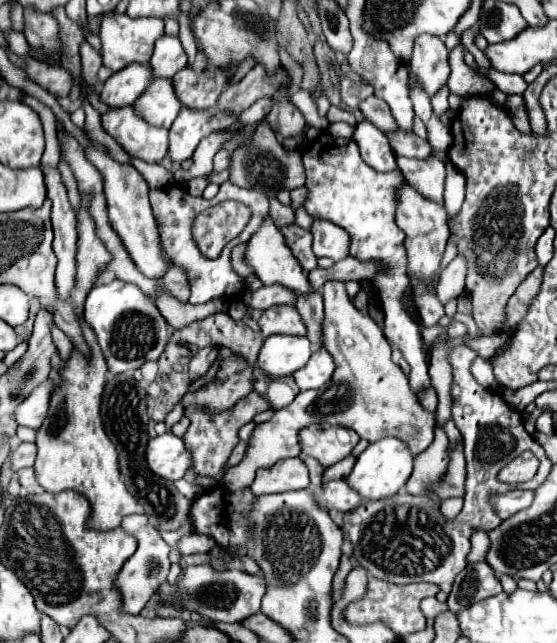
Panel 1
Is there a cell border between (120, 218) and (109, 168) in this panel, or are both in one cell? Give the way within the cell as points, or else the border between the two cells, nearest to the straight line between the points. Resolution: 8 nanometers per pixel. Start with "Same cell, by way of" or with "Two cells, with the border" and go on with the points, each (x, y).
Same cell, by way of (124, 215)

